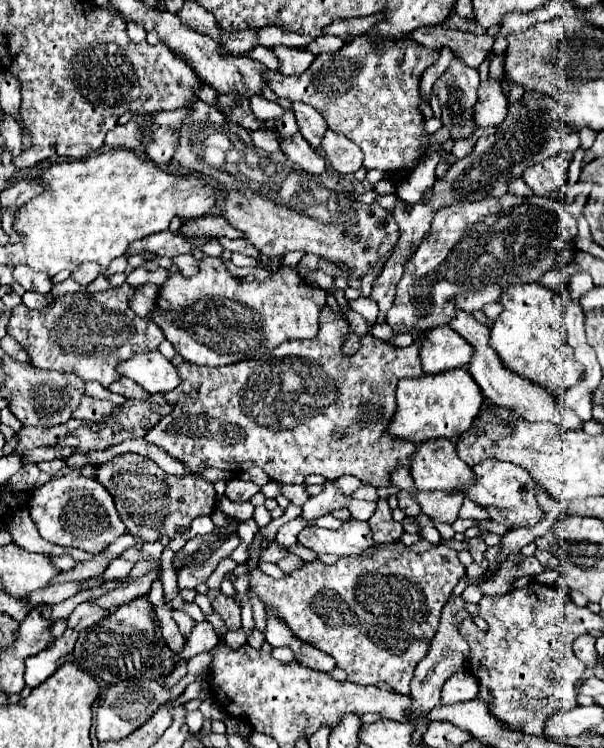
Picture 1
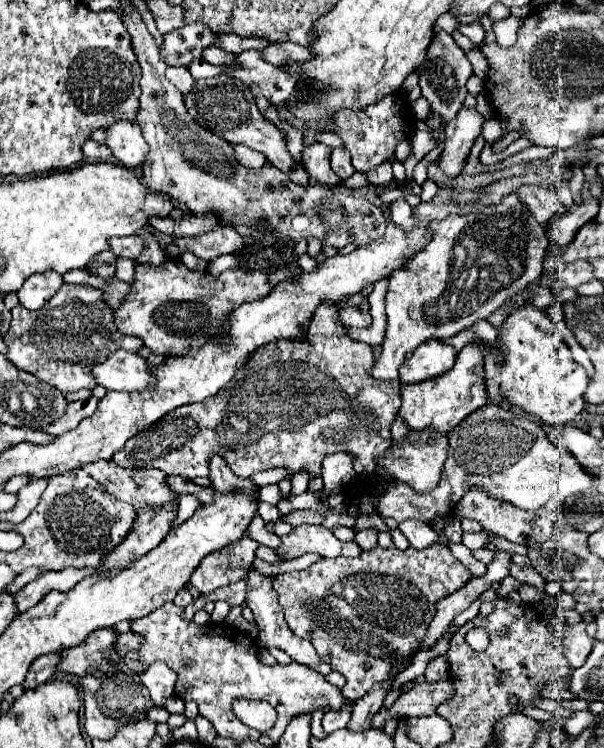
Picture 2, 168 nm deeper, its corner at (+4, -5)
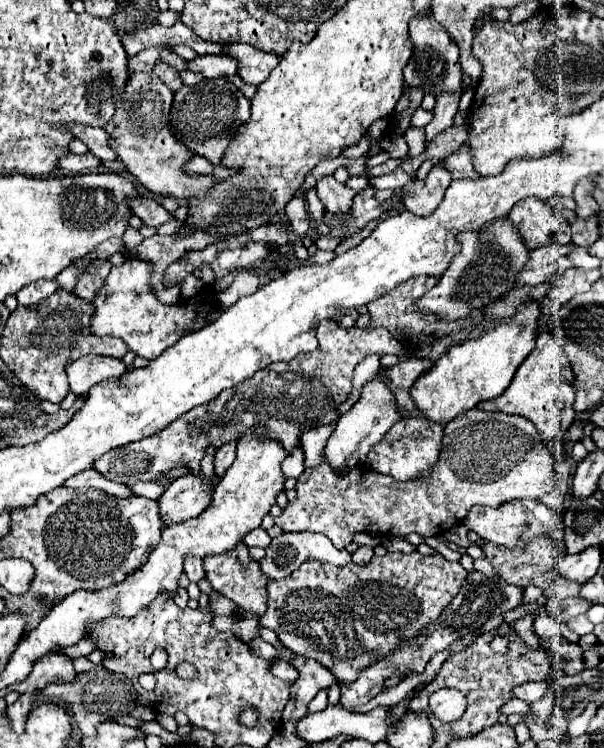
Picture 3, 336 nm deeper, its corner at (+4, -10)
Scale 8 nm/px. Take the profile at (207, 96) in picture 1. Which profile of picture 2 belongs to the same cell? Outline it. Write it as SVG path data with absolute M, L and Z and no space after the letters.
M169 67L167 69L167 79L183 93L187 95L187 91L191 91L195 87L195 79L191 77L191 73L187 71L187 67Z

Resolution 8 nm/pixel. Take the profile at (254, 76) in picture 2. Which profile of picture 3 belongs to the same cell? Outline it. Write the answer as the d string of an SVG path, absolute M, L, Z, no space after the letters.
M197 56L195 60L187 62L187 70L201 72L207 78L219 78L219 76L233 76L237 74L237 62L229 56Z

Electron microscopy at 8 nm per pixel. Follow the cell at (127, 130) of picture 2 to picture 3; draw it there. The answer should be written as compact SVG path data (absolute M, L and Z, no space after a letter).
M67 124L67 128L63 130L69 130L71 136L75 136L77 140L81 140L91 154L95 154L97 158L101 160L115 160L115 152L111 150L111 146L107 144L109 136L105 134L103 128L93 128L93 126L87 126L83 128L83 124Z

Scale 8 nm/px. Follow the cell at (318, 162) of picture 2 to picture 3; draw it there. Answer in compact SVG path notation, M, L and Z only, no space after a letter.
M333 176L321 178L317 182L315 190L317 190L317 196L319 196L321 204L325 206L325 210L331 212L331 214L337 214L337 216L349 212L353 196L357 194L355 190L347 188L345 184L339 184Z

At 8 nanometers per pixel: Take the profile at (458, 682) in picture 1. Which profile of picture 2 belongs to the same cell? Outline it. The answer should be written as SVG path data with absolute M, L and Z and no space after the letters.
M449 679L437 681L437 683L417 683L413 689L403 693L389 711L379 711L373 717L373 727L383 729L385 721L391 717L405 719L405 717L421 717L421 715L435 715L435 707L451 699L455 687Z

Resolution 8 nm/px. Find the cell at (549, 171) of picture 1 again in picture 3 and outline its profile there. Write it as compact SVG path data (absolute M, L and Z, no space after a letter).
M525 198L515 204L507 214L507 220L513 222L525 246L529 250L545 244L569 244L571 228L569 224L543 200Z

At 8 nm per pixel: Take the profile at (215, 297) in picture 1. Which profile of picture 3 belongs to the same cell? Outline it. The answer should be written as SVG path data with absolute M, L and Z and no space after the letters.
M125 260L123 266L113 266L105 278L103 288L99 288L99 296L95 296L95 316L91 318L91 332L95 332L95 336L117 336L137 356L143 356L147 360L161 356L163 350L175 344L187 330L203 328L207 324L207 318L215 312L217 304L215 300L209 302L207 292L193 298L183 298L173 306L161 304L149 284L151 270L151 264L141 260Z

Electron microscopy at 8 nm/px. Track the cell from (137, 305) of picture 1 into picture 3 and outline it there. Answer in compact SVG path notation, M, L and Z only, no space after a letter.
M81 272L75 288L73 288L73 294L83 298L83 300L93 300L95 298L95 292L97 288L103 286L103 280L97 276L97 274L89 274L89 272Z

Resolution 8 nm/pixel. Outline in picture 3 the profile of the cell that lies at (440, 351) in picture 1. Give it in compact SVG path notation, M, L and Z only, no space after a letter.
M411 358L411 360L401 360L399 364L387 368L381 372L383 380L389 382L389 388L391 392L395 394L395 400L397 404L407 412L405 416L413 416L413 410L411 410L411 386L415 384L415 380L425 372L429 370L431 362L429 360L423 360L423 358Z

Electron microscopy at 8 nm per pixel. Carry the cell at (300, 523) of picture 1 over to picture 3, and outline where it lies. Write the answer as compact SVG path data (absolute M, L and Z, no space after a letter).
M255 528L255 530L247 532L247 536L243 538L243 542L245 542L247 546L261 546L261 548L267 548L269 542L271 542L271 538L269 538L269 534L267 534L263 528Z

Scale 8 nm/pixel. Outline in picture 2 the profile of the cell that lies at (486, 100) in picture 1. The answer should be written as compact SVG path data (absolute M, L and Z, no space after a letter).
M475 107L459 109L459 115L447 125L445 133L445 149L439 157L439 165L445 175L455 177L463 169L463 159L469 153L473 141L483 133L483 117Z

